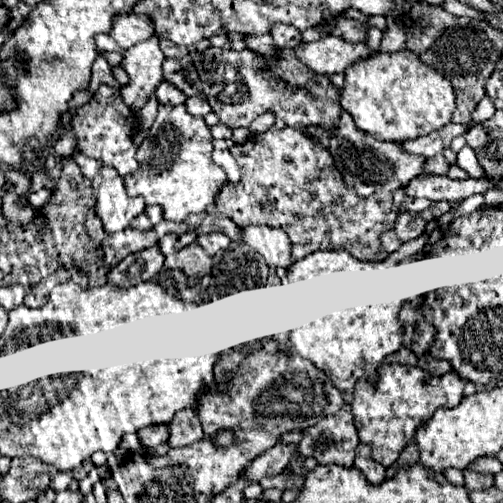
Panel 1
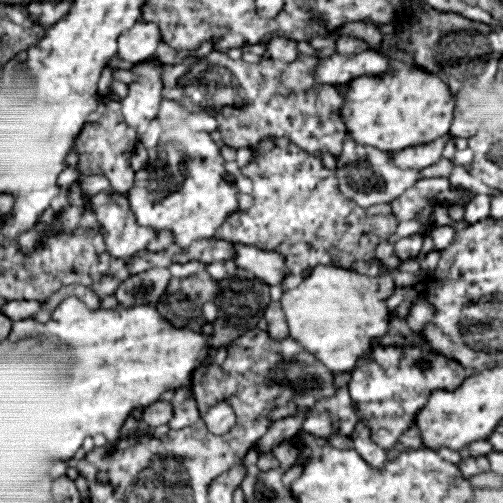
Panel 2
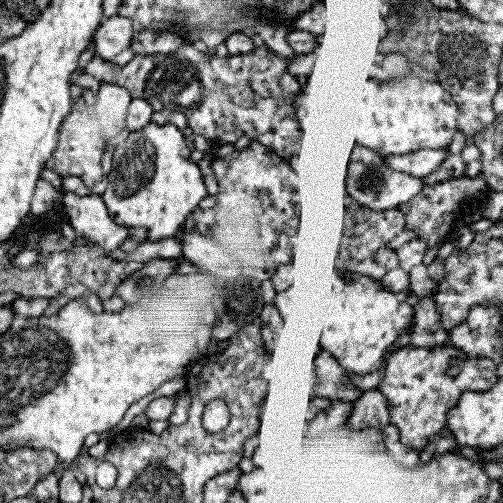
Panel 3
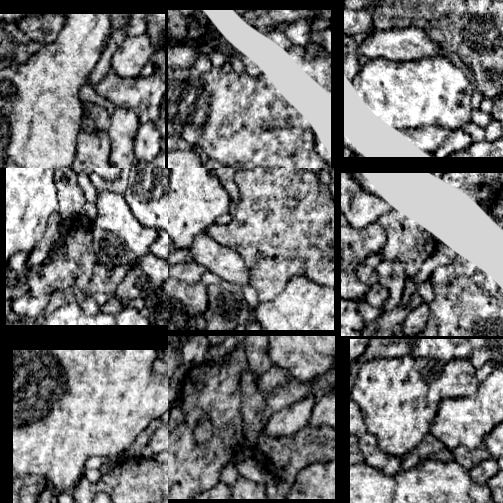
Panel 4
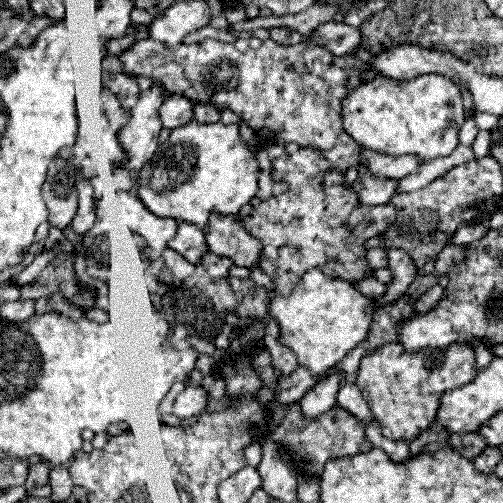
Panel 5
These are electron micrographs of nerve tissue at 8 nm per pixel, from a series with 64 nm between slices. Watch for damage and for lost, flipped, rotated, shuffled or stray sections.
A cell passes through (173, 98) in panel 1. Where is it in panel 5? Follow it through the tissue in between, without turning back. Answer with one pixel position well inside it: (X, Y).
(176, 113)

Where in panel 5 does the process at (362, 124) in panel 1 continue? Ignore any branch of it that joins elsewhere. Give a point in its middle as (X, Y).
(424, 116)

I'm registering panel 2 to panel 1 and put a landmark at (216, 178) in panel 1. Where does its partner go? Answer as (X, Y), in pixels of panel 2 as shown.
(220, 202)

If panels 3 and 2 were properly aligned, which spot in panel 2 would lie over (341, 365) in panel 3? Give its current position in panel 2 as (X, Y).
(309, 363)

